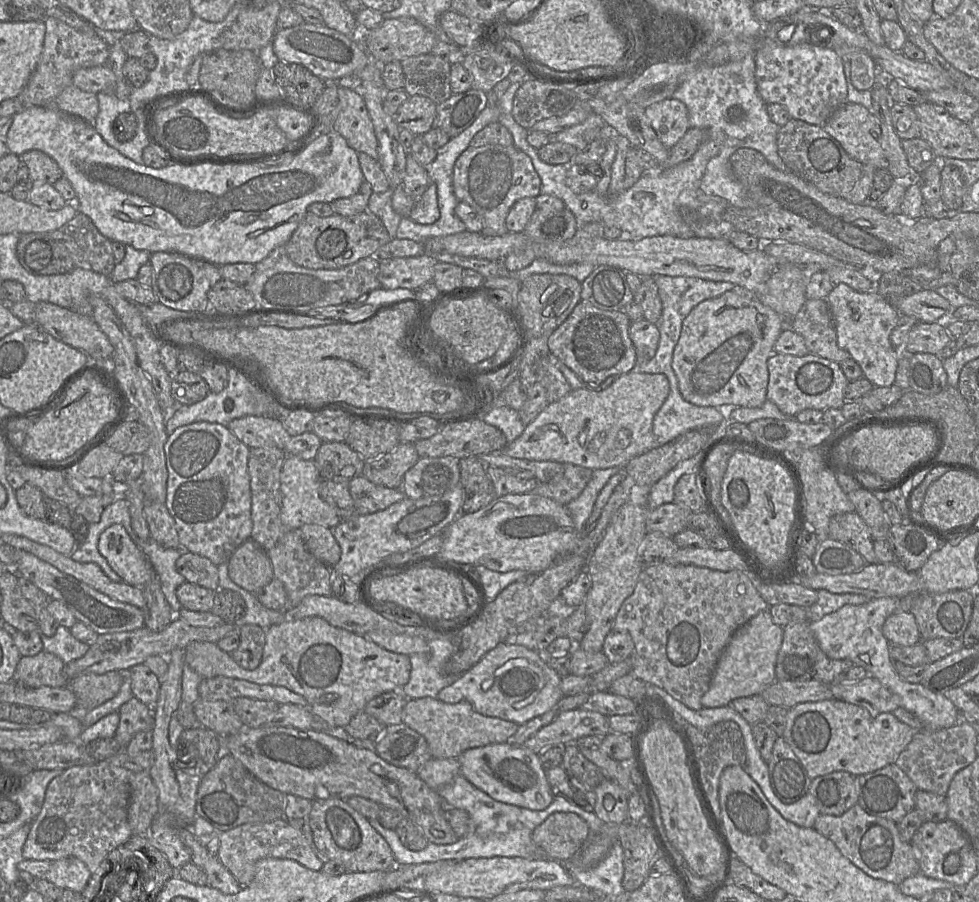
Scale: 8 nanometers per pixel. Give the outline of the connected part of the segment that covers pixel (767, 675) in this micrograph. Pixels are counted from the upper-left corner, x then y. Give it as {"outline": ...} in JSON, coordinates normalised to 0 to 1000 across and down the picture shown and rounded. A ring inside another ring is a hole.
{"outline":[[[784,675],[777,677],[756,694],[748,704],[732,733],[724,765],[717,772],[717,783],[720,785],[739,784],[753,774],[776,769],[779,764],[791,757],[794,754],[792,737],[799,711],[800,696],[790,690]]]}

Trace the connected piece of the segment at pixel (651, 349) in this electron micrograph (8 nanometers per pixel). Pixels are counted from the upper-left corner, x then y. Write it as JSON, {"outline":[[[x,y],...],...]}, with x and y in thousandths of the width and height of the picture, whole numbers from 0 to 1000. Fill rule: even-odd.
{"outline":[[[659,353],[645,357],[642,373],[649,386],[651,404],[660,402],[668,396],[673,379],[672,359]]]}

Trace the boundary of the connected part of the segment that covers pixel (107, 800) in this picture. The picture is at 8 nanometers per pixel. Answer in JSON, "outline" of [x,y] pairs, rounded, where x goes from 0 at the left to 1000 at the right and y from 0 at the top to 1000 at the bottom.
{"outline":[[[108,843],[66,853],[48,873],[43,897],[32,911],[23,951],[55,955],[78,950],[96,968],[113,943],[136,926],[130,908],[135,858]]]}

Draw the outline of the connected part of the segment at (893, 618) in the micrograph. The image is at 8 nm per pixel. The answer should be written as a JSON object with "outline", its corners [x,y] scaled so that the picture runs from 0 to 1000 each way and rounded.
{"outline":[[[919,674],[906,684],[901,702],[909,715],[932,716],[941,711],[936,686],[925,674]]]}

